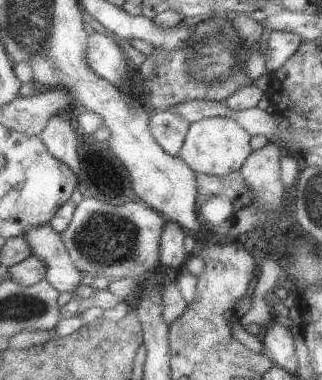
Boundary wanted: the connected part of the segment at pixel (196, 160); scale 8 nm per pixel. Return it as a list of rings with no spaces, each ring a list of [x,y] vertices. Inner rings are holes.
[[[226,117],[205,118],[202,122],[191,125],[181,156],[198,173],[225,177],[241,171],[254,154],[252,136],[253,134],[250,134],[238,120]]]

